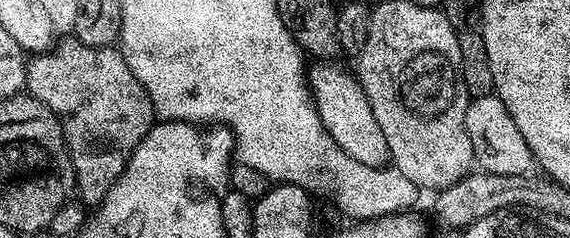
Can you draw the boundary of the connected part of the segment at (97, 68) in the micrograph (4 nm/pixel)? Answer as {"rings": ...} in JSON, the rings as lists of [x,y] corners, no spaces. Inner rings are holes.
{"rings":[[[61,39],[50,49],[32,54],[25,64],[26,94],[44,103],[58,119],[75,170],[78,198],[88,208],[94,209],[107,196],[107,190],[121,177],[125,165],[131,160],[132,153],[145,133],[149,133],[149,129],[157,122],[149,95],[145,93],[137,77],[133,77],[122,50],[93,48],[80,39]]]}

